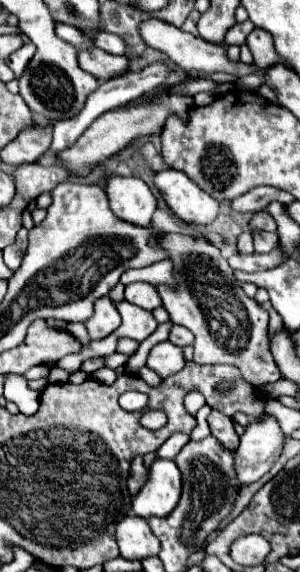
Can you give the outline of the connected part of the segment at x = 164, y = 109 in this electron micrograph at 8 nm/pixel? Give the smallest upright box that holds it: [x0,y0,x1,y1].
[58,94,194,176]

